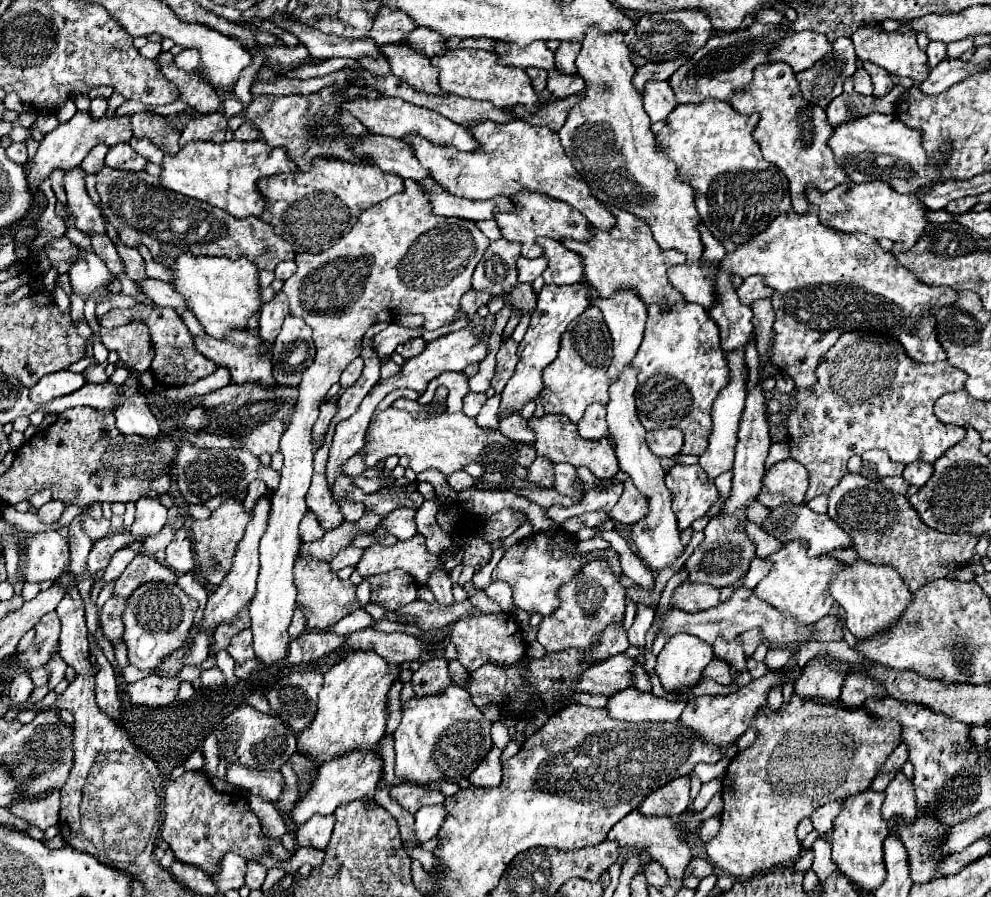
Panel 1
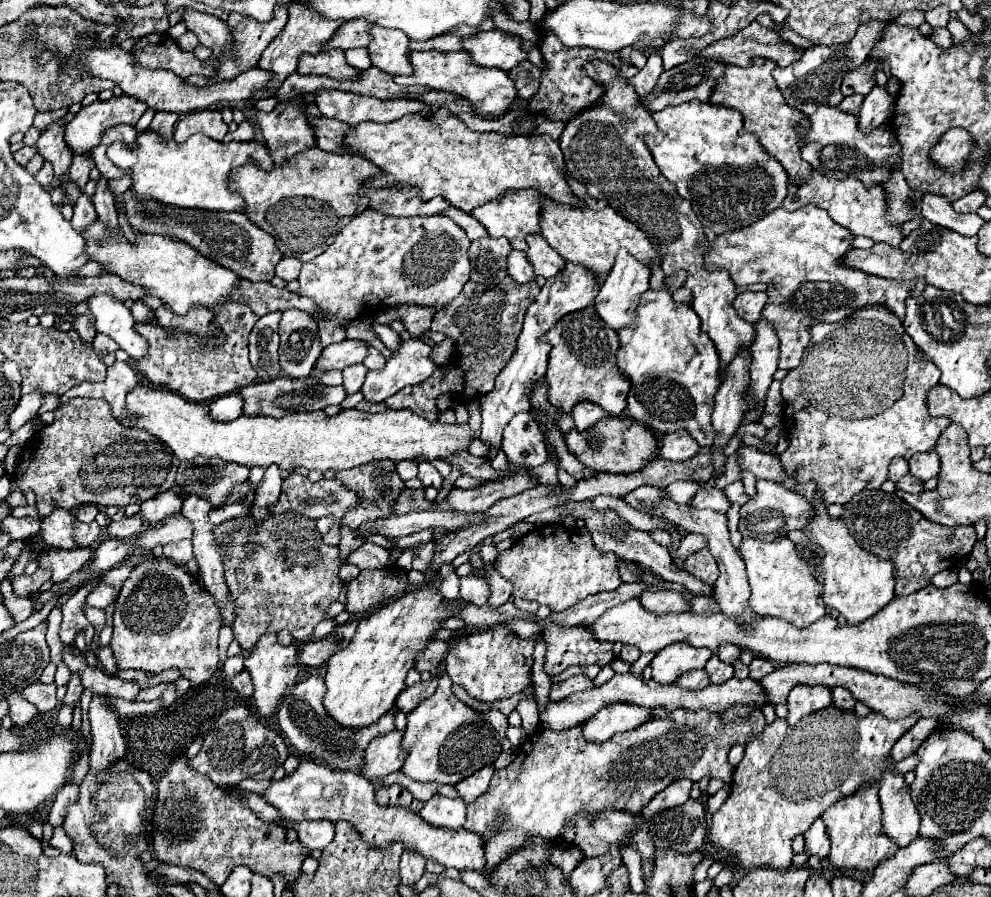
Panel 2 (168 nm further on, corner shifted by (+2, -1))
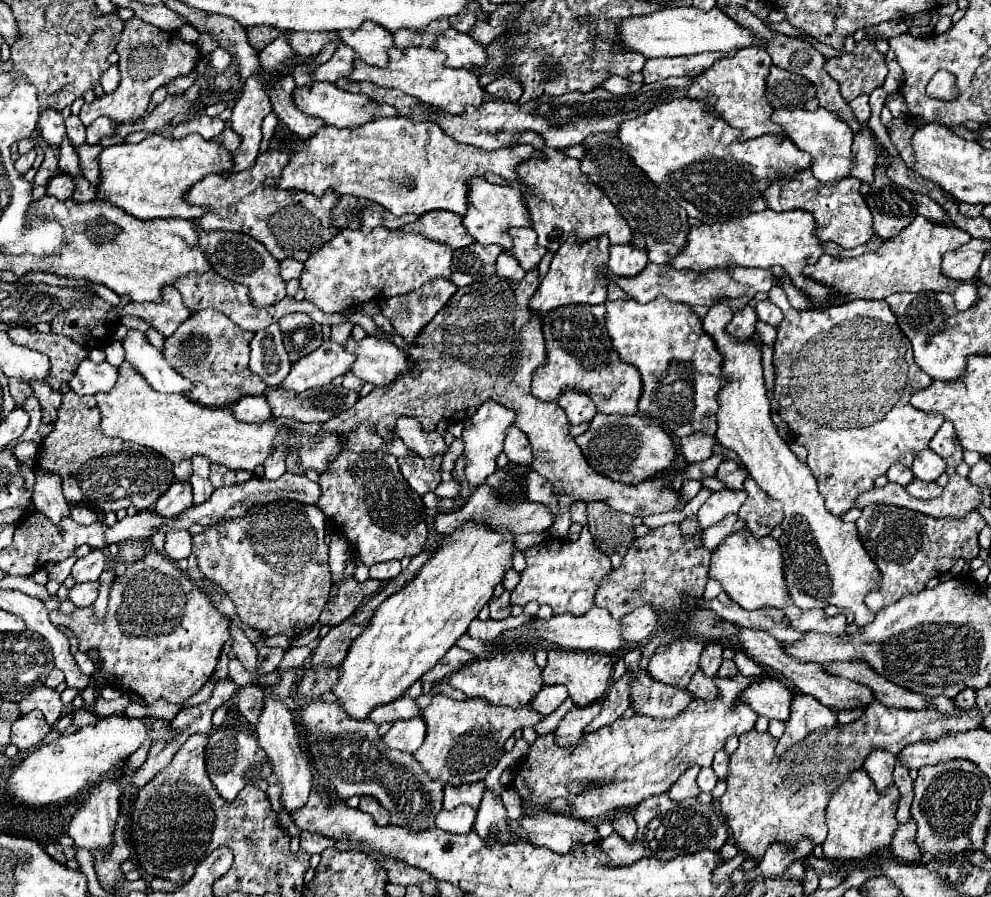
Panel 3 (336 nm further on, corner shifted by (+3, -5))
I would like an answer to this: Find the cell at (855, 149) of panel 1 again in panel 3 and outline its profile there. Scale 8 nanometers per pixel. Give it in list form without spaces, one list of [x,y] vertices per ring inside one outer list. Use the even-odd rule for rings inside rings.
[[[818,108],[814,112],[800,110],[800,112],[786,112],[786,110],[776,110],[774,112],[774,122],[784,128],[788,138],[804,152],[812,156],[812,174],[826,186],[836,184],[838,180],[850,176],[852,166],[854,166],[854,156],[852,156],[852,128],[836,114],[826,108]]]

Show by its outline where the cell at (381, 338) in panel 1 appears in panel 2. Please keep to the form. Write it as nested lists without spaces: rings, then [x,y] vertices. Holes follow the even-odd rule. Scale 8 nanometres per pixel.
[[[343,340],[337,344],[329,344],[327,348],[323,348],[321,358],[317,360],[315,368],[319,372],[327,372],[327,370],[343,370],[347,366],[359,364],[363,362],[363,358],[367,356],[367,346],[361,340]]]

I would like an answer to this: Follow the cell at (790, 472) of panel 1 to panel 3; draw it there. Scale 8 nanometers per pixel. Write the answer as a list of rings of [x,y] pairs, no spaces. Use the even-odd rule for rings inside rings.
[[[724,460],[720,464],[720,468],[716,470],[716,478],[722,480],[726,484],[726,488],[730,488],[730,490],[742,490],[742,484],[748,478],[748,472],[746,472],[746,468],[740,468],[738,462]]]

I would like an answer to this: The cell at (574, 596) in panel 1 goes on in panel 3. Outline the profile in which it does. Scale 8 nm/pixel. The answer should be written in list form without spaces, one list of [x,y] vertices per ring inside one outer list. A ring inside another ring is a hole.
[[[554,648],[548,652],[548,664],[542,670],[542,680],[544,680],[544,684],[564,684],[568,688],[574,704],[584,706],[584,704],[590,704],[592,700],[598,700],[604,696],[604,692],[608,688],[608,680],[612,676],[612,668],[614,668],[614,664],[608,654]]]

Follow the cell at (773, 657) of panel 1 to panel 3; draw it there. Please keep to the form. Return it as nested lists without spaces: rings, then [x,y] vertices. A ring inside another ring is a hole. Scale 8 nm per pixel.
[[[736,652],[734,662],[736,662],[740,674],[744,674],[744,676],[754,676],[754,678],[764,678],[764,676],[762,676],[762,674],[764,674],[764,668],[762,668],[760,664],[756,664],[752,658],[748,658],[744,652]]]

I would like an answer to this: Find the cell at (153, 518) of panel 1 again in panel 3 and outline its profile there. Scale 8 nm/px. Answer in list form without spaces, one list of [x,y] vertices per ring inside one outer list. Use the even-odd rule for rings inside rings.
[[[174,482],[164,496],[154,504],[154,512],[162,518],[174,518],[192,506],[192,486],[188,482]]]

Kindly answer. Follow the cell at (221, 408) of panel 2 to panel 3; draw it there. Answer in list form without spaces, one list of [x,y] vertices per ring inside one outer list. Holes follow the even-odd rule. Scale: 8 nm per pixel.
[[[244,396],[232,406],[232,414],[236,420],[264,422],[270,418],[270,408],[264,396]]]

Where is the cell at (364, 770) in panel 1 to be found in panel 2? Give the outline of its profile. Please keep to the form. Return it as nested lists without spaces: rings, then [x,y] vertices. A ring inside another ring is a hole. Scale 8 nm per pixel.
[[[391,730],[387,734],[377,736],[371,740],[365,760],[363,760],[363,776],[369,780],[379,780],[391,772],[401,770],[405,762],[405,748],[403,748],[403,732]]]

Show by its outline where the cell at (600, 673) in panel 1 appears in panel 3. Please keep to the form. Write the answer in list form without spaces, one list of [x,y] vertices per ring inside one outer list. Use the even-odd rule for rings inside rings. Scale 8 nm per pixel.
[[[562,684],[544,686],[544,688],[536,694],[536,698],[532,700],[532,708],[536,708],[536,712],[552,714],[566,698],[568,698],[568,688],[564,688]]]

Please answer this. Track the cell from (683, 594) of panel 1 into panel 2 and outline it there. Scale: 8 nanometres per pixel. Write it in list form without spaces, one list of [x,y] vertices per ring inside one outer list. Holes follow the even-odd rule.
[[[647,590],[641,594],[639,602],[653,614],[677,614],[689,610],[689,600],[685,600],[675,590],[659,590],[659,592]]]

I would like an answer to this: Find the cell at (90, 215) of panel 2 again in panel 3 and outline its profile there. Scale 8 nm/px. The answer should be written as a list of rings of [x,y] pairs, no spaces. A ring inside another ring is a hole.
[[[76,178],[76,190],[72,194],[74,202],[92,202],[96,198],[96,188],[86,178]]]

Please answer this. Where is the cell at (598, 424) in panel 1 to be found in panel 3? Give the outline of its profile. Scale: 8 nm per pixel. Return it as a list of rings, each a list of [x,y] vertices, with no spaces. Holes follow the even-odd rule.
[[[566,392],[558,398],[558,404],[564,408],[570,424],[584,424],[584,422],[590,422],[594,418],[594,414],[598,412],[594,402],[586,396],[586,394],[580,394],[580,392]]]

